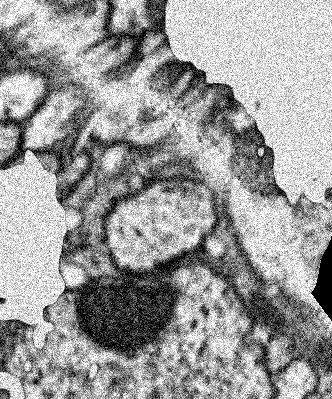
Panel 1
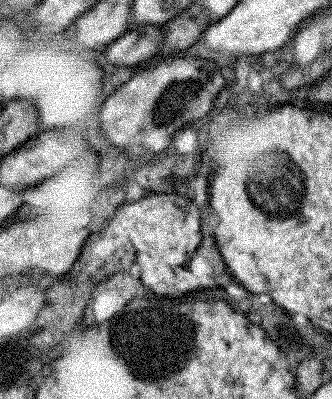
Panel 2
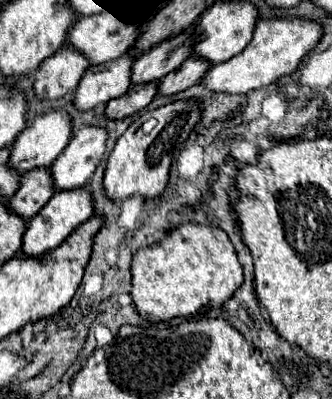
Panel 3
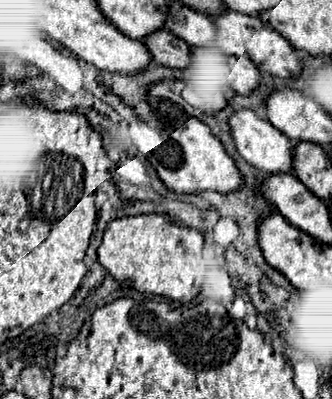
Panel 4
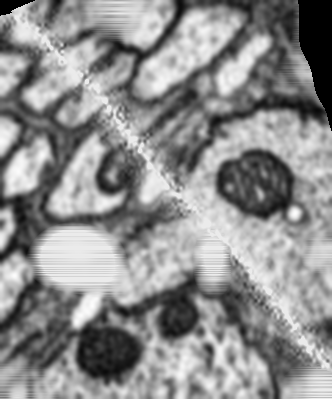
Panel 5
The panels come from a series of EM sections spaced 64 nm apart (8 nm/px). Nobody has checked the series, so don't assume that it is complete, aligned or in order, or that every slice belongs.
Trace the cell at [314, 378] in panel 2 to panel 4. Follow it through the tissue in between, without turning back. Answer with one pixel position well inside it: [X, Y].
[35, 381]

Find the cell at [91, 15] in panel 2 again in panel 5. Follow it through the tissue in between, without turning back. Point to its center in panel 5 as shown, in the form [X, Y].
[53, 78]

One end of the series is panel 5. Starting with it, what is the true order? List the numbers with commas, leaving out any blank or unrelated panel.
5, 4, 3, 1, 2

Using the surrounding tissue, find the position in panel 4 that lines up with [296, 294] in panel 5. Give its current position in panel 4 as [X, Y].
[0, 323]

